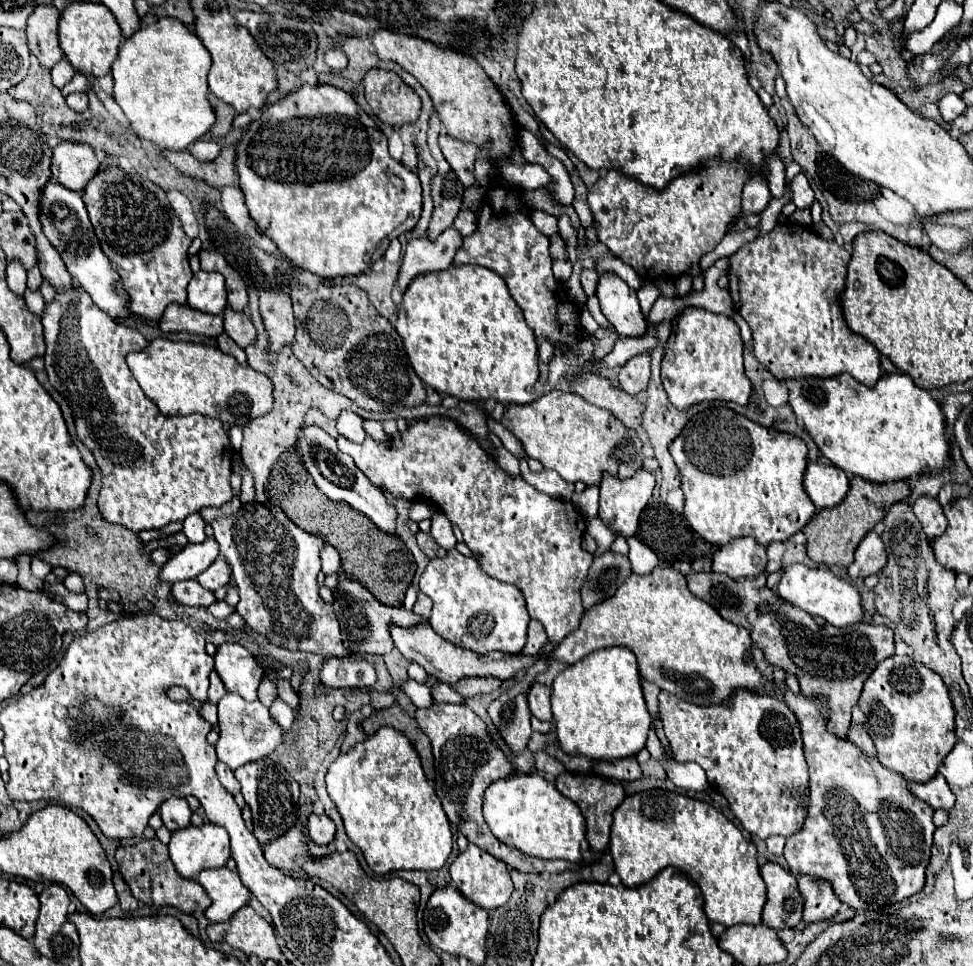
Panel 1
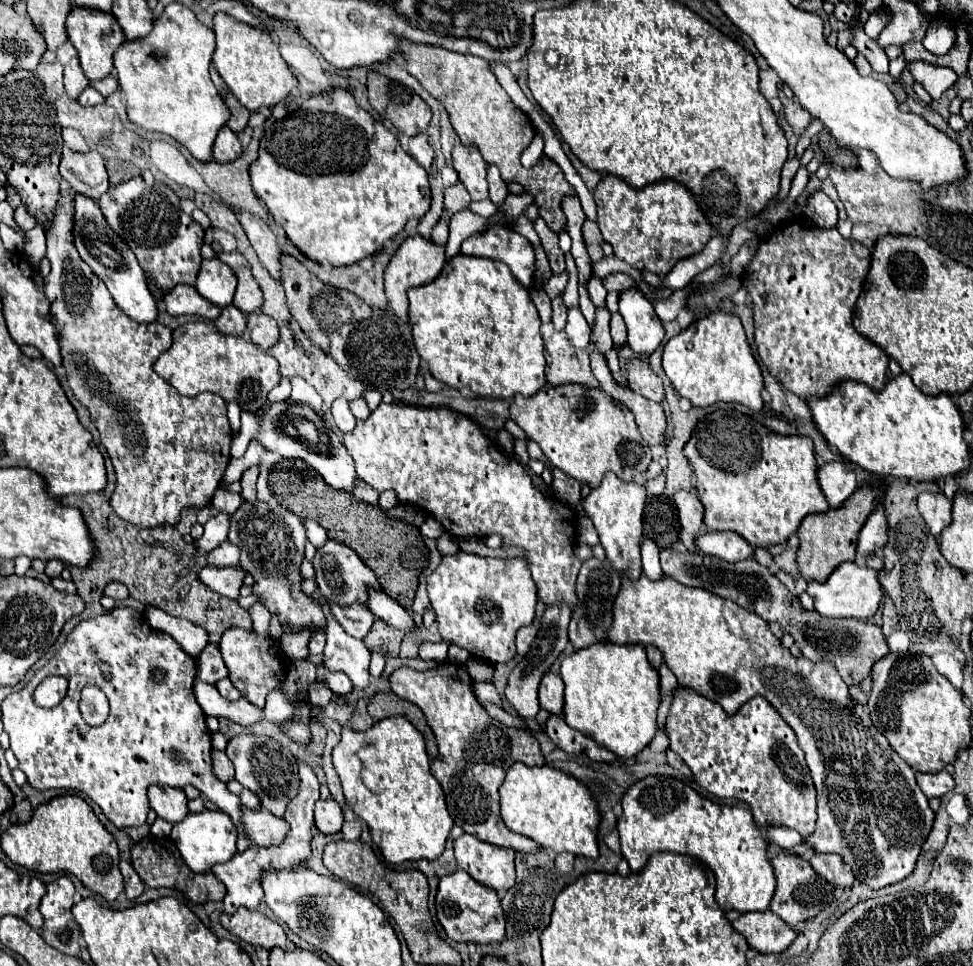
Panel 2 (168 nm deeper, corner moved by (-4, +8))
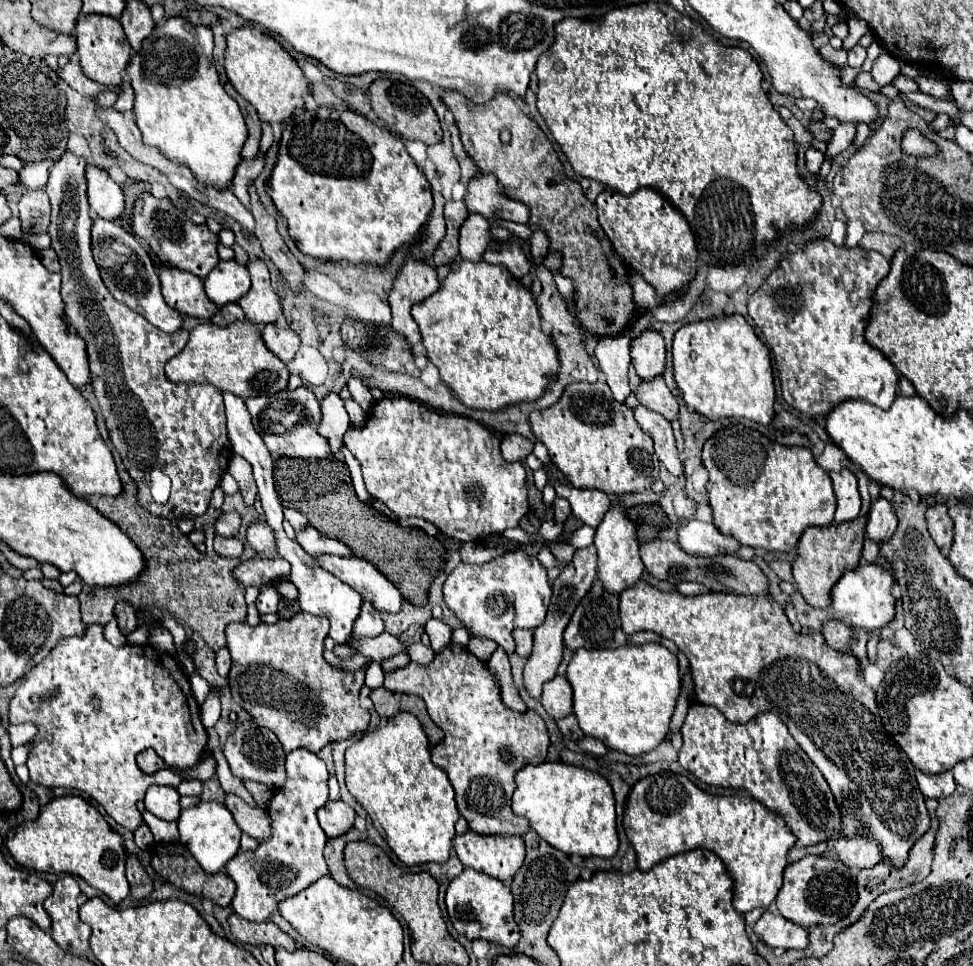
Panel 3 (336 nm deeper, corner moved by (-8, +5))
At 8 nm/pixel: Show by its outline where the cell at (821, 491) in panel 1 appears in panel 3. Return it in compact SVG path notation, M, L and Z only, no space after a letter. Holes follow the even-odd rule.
M845 467L841 471L833 471L829 475L833 479L833 489L835 489L835 497L837 497L835 523L853 521L861 509L861 497L857 491L857 477Z

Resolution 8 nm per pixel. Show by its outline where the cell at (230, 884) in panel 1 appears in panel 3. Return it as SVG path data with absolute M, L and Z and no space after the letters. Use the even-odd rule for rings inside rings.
M295 749L285 759L287 781L273 791L267 805L273 837L261 841L255 851L239 851L225 867L227 875L237 883L231 907L247 921L267 921L277 905L295 897L299 891L329 875L329 867L323 857L327 835L317 823L315 811L327 803L327 765L307 749Z

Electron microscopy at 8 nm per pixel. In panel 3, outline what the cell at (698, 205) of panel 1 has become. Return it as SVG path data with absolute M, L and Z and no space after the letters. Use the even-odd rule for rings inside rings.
M607 187L597 197L595 207L599 223L615 251L657 291L657 297L675 295L689 285L695 277L695 237L685 217L663 195L653 189L637 189L625 197Z

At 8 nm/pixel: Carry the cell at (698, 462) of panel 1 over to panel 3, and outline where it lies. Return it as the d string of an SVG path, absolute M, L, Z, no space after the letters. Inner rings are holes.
M731 425L717 431L703 447L703 465L709 471L709 505L713 509L715 525L725 533L733 535L741 545L763 547L767 551L791 551L799 543L807 527L825 527L833 523L835 495L829 483L829 473L823 471L809 449L805 447L783 447L769 441L755 429L743 425Z

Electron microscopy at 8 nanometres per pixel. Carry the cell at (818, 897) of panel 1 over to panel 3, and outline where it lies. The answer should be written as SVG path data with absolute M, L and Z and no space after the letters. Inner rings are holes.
M857 833L855 837L839 837L833 849L837 851L839 861L843 861L847 867L857 869L873 867L883 859L879 843L869 833Z

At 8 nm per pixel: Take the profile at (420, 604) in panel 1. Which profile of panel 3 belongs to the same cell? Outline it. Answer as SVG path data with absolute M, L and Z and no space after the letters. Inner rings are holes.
M431 619L425 625L425 631L427 631L429 639L431 639L431 647L433 647L435 653L439 653L441 649L445 649L451 643L453 629L449 625L445 625L443 621L439 621L439 619Z

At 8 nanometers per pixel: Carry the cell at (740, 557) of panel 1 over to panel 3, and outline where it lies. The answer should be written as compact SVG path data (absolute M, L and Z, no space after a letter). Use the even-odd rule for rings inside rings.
M697 519L681 523L677 527L677 539L687 553L709 557L733 555L739 547L739 541L735 541L735 537L723 535L713 523L703 523Z

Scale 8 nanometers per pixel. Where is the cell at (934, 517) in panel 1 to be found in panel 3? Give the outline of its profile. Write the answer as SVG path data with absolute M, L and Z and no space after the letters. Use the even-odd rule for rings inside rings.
M935 503L927 509L927 529L941 551L947 551L953 541L953 521L947 515L945 503Z

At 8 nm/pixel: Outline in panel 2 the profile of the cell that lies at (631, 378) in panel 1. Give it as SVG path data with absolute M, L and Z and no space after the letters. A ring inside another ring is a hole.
M631 358L627 360L627 380L629 388L649 400L661 402L663 400L663 382L661 378L649 368L647 360Z

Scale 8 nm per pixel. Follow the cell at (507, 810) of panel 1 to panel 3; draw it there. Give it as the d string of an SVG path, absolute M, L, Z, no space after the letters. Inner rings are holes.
M545 761L541 765L523 767L517 777L517 789L513 793L513 811L525 819L529 819L531 827L539 833L555 849L567 855L581 857L613 857L619 847L617 825L615 825L615 797L607 779L595 771L567 765L561 761Z

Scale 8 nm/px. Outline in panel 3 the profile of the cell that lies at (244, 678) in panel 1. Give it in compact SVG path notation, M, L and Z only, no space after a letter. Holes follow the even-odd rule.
M295 613L291 619L279 619L273 625L251 627L247 623L231 623L225 629L227 649L231 651L233 667L229 671L229 687L235 703L239 703L257 725L271 729L285 753L293 749L307 749L319 753L325 745L349 739L353 733L361 733L369 725L369 711L359 703L359 691L363 687L365 669L339 671L331 667L323 657L323 641L329 633L329 621L309 613Z

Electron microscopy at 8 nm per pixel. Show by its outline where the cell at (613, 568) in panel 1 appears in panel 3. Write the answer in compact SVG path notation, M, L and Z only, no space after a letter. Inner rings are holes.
M599 581L593 583L591 591L579 601L565 633L563 633L563 643L567 649L577 651L581 647L585 649L615 649L623 647L627 643L627 635L621 629L621 619L619 619L619 597L609 595L603 591Z

